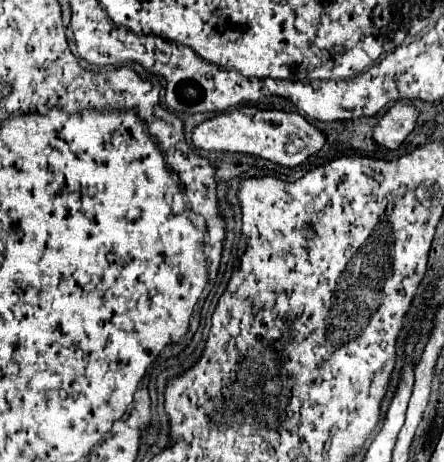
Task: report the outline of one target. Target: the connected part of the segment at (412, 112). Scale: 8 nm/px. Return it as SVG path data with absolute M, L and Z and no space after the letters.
M393 104L383 118L379 118L377 126L373 128L373 140L387 150L397 150L403 140L413 132L417 124L419 112L411 104Z

